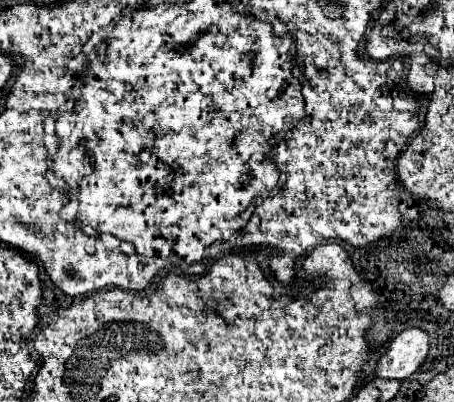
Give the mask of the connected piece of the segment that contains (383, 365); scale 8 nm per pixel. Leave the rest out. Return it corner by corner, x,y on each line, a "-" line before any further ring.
406,329
392,339
388,353
376,365
376,375
384,379
406,379
424,363
428,349
430,337
424,329

